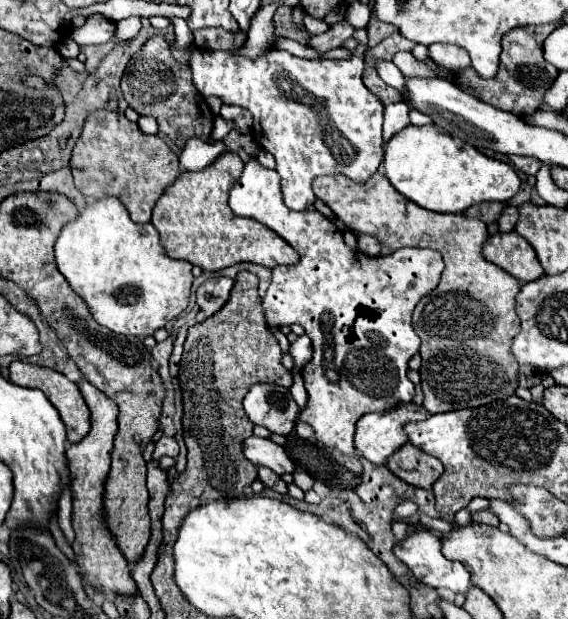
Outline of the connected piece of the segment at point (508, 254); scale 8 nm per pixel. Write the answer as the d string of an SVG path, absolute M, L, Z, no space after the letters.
M515 231L491 235L483 245L483 257L521 283L539 279L543 275L543 267L537 261L533 247Z

